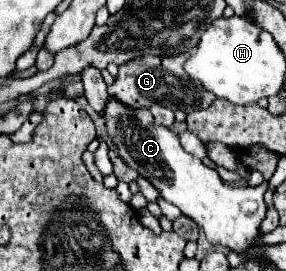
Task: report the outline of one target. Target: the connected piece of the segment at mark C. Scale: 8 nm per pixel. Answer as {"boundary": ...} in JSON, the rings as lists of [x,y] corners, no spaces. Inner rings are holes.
{"boundary":[[[109,97],[101,117],[119,157],[131,169],[139,171],[139,175],[145,177],[165,201],[173,203],[185,217],[193,219],[205,231],[211,243],[229,247],[235,253],[243,253],[255,243],[255,237],[259,235],[259,223],[267,211],[263,195],[269,189],[269,181],[263,181],[257,187],[235,187],[221,183],[217,171],[203,165],[199,157],[187,153],[181,147],[179,137],[169,127],[155,123],[149,109],[123,107],[123,103]]]}

